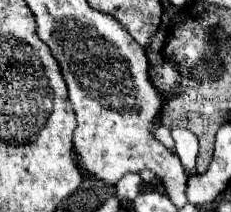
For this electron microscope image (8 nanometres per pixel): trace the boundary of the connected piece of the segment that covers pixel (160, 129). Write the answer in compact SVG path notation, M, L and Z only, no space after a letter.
M158 113L156 123L154 123L154 129L152 129L154 137L156 137L158 141L162 141L162 145L166 145L166 147L174 147L174 139L172 139L170 131L172 131L172 129L170 129L168 125L164 125L164 121L162 121L162 113Z

